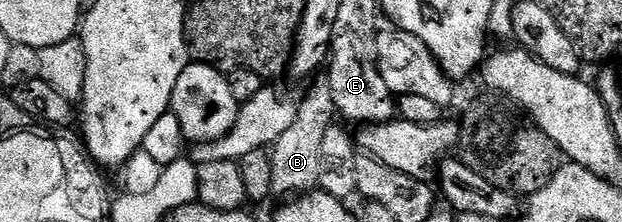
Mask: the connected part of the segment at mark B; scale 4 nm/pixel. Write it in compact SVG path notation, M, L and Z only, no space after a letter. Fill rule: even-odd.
M326 81L313 84L308 89L307 96L303 100L301 98L298 100L293 125L289 125L289 129L285 129L285 133L281 133L281 137L275 142L275 146L270 148L271 160L273 161L272 196L295 197L300 193L307 193L318 188L319 178L321 177L321 144L325 142L325 133L329 133L329 129L336 122L336 119L337 112L333 105L333 89L329 87Z

